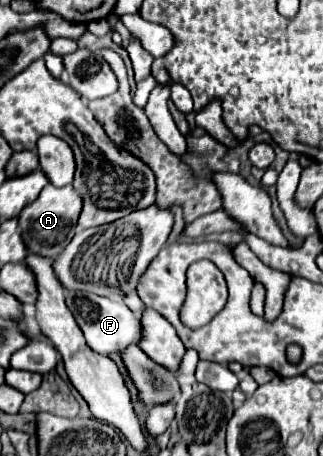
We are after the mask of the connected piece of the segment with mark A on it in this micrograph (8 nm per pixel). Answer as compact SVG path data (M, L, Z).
M47 184L41 190L41 196L37 198L37 202L25 206L25 210L19 214L19 228L27 250L31 254L45 256L45 258L59 256L75 236L79 214L81 214L81 196L73 190L71 184L65 188L55 188Z

